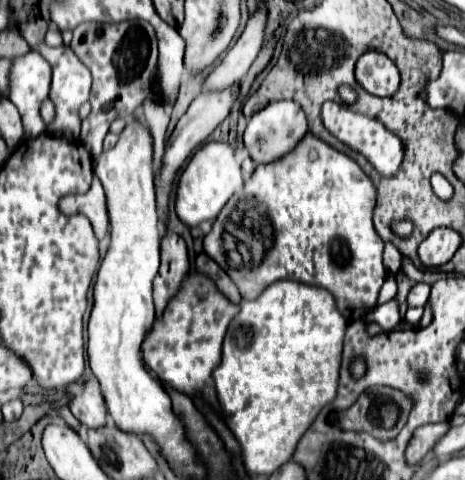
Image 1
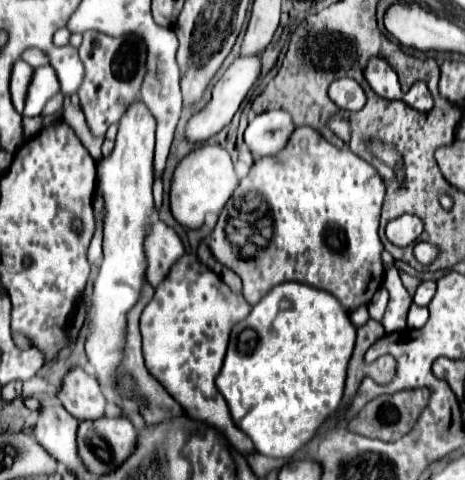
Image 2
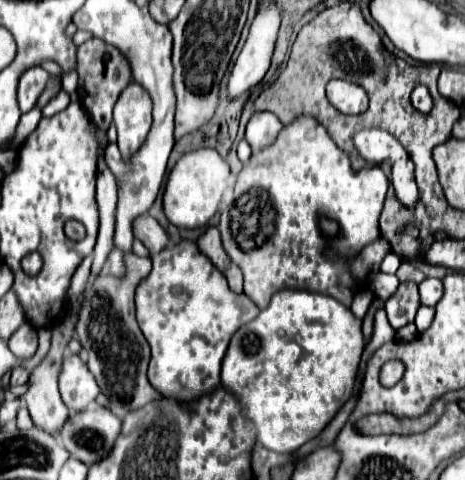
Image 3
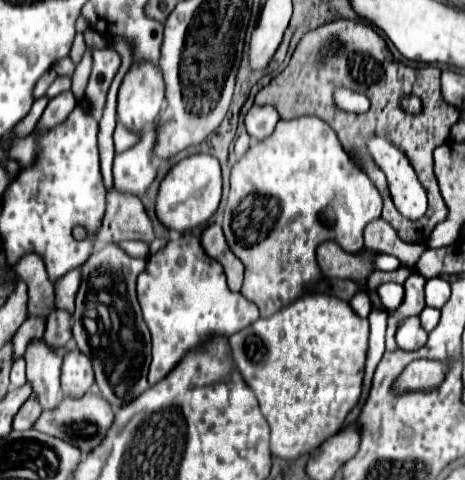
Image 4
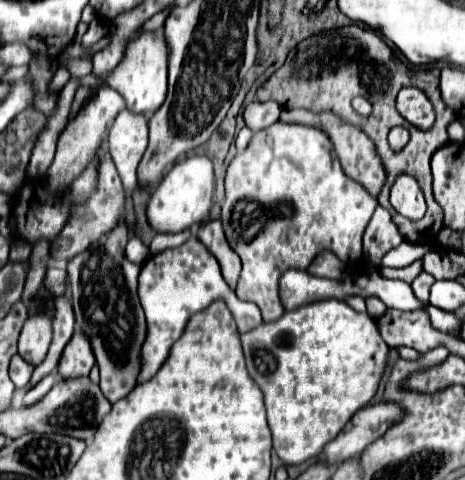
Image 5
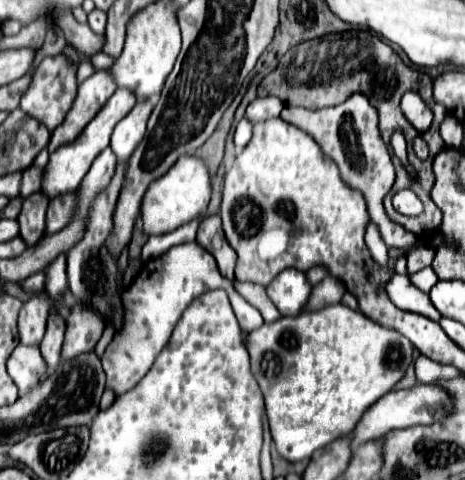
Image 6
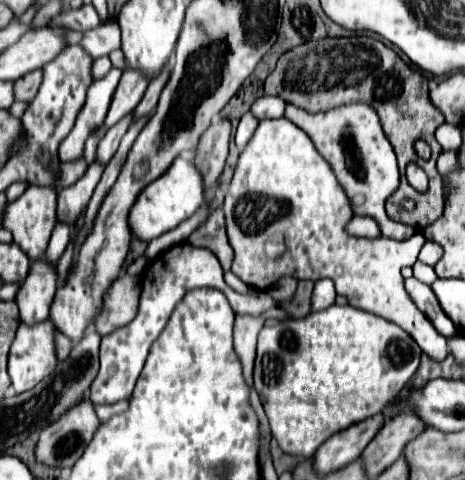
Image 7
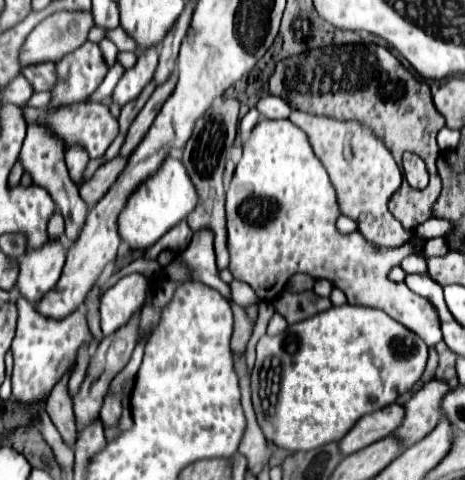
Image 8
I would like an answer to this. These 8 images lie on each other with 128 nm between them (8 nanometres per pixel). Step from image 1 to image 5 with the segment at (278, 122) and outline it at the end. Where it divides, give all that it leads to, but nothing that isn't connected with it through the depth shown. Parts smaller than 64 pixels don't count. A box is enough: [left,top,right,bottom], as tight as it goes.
[244,100,280,132]

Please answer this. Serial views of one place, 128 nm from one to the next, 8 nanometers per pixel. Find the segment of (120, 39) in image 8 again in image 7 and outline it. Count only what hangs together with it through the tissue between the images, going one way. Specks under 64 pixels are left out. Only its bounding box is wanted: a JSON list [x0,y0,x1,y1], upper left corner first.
[80,22,120,58]

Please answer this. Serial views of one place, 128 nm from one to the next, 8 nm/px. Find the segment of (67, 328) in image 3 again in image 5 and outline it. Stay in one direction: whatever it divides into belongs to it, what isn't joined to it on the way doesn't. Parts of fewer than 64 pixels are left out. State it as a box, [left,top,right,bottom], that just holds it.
[18,310,52,366]

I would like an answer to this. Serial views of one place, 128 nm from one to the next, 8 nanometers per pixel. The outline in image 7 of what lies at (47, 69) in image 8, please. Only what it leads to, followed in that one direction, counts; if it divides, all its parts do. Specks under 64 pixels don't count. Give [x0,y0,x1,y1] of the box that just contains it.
[14,70,42,102]

